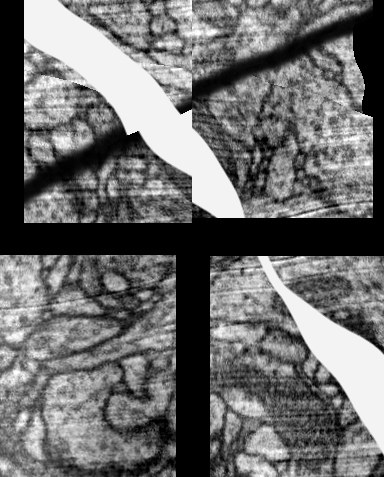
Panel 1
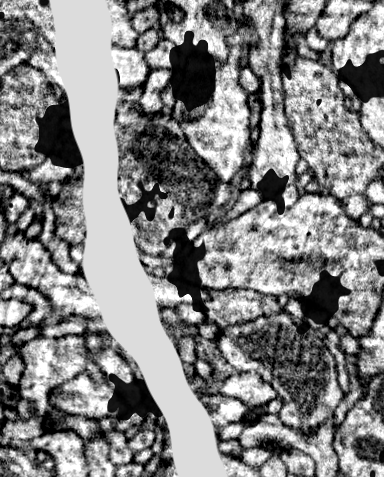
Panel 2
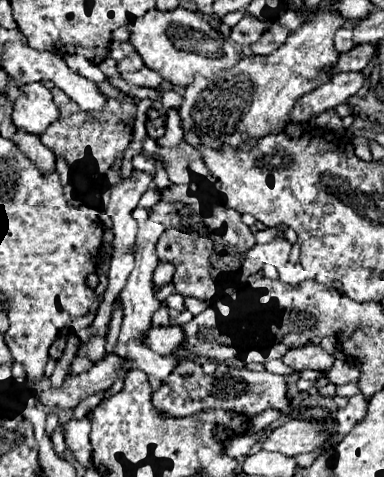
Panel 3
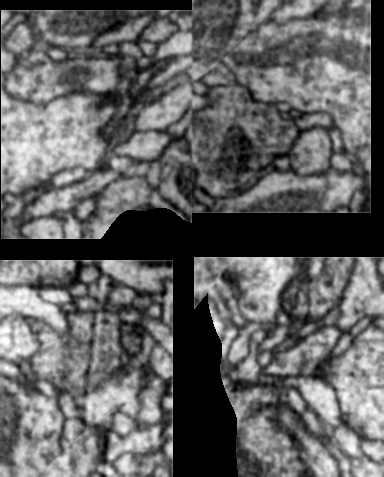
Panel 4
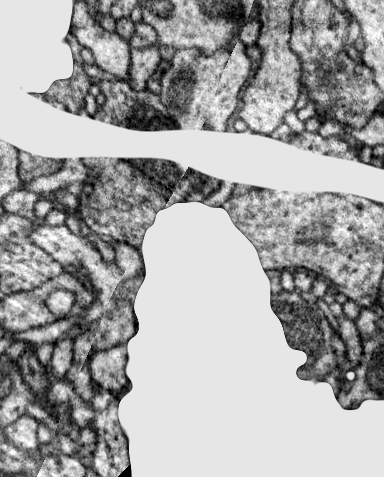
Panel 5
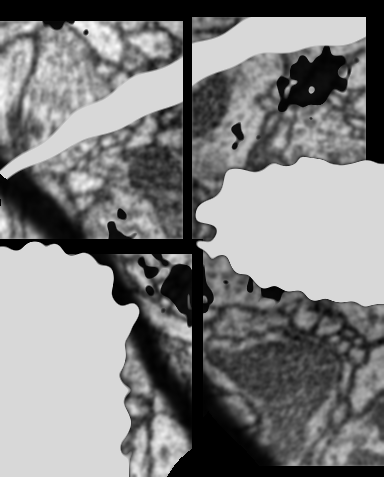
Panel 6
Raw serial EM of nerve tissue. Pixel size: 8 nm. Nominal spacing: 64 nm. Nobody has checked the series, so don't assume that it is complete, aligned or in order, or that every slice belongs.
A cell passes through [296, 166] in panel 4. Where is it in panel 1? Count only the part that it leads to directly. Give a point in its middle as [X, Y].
[281, 177]

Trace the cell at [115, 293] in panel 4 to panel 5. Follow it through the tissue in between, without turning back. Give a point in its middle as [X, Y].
[126, 28]

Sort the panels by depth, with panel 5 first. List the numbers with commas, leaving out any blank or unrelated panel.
5, 2, 6, 1, 3, 4

